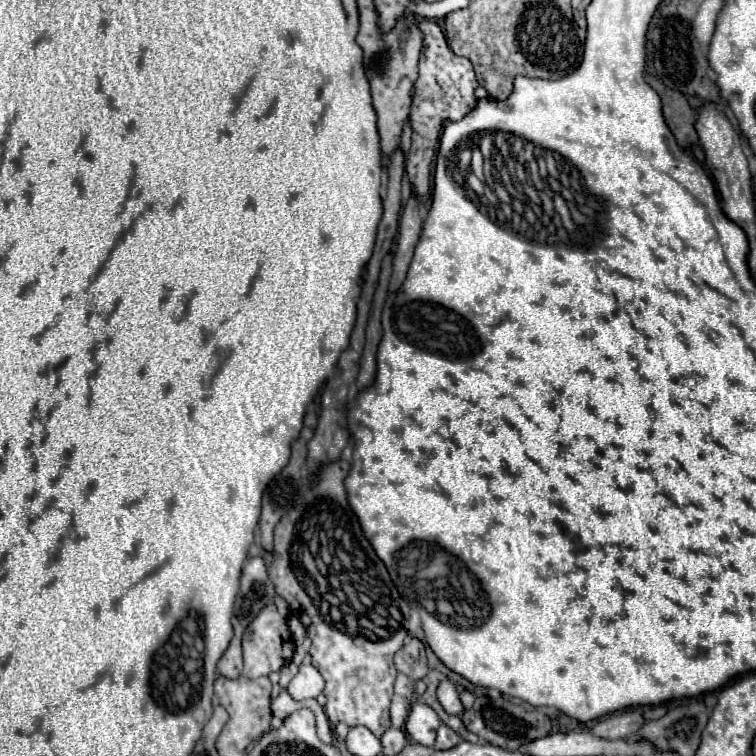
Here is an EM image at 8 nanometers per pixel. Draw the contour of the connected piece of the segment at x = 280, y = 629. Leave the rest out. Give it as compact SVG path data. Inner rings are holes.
M276 605L264 607L258 617L248 625L242 637L242 649L244 649L244 669L242 675L248 679L256 679L262 675L268 675L272 671L280 671L288 661L292 661L294 655L294 639L288 629L286 619L276 611Z

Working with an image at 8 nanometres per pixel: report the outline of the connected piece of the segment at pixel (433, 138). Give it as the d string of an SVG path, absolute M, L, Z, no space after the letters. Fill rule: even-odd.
M422 19L420 31L424 35L424 41L420 51L420 71L414 83L414 97L410 109L414 133L412 133L412 149L406 161L406 173L412 185L412 193L416 193L420 201L426 201L430 197L430 169L438 149L440 133L444 129L444 121L460 121L464 115L476 109L478 99L474 95L474 89L478 87L478 81L472 63L466 57L452 53L438 21Z

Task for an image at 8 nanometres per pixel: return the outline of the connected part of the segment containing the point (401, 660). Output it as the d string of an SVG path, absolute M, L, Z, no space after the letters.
M408 637L404 647L396 653L394 665L400 673L408 675L412 681L420 681L428 675L428 665L426 665L426 649L424 643L416 637Z

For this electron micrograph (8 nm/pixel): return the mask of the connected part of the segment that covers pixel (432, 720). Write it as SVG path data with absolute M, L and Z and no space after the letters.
M414 703L410 709L410 715L406 719L406 733L412 741L432 747L436 741L436 729L440 727L440 719L434 709L422 703Z

